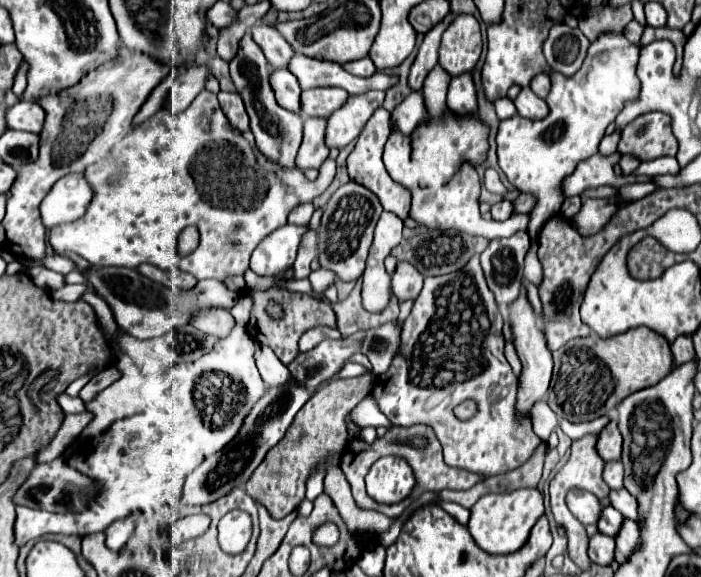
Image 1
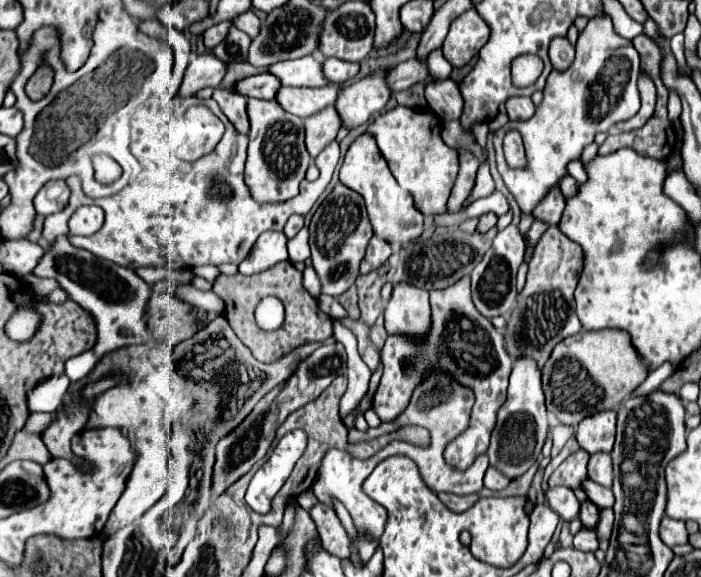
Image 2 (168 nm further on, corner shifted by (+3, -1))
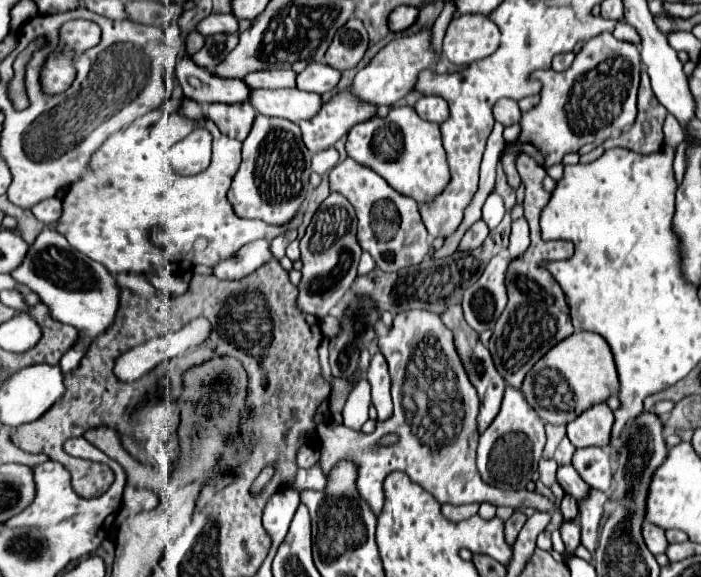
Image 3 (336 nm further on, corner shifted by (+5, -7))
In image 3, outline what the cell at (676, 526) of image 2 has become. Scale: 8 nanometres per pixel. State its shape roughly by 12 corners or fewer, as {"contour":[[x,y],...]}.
{"contour":[[647,522],[643,538],[647,548],[657,556],[669,546],[665,530]]}

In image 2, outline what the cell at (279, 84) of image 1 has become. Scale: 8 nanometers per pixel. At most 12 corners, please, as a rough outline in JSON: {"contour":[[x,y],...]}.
{"contour":[[255,74],[233,84],[245,98],[273,100],[279,80]]}

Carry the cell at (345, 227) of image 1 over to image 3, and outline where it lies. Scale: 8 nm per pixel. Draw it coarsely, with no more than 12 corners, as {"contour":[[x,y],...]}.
{"contour":[[331,192],[301,238],[299,308],[325,318],[357,278],[355,208]]}

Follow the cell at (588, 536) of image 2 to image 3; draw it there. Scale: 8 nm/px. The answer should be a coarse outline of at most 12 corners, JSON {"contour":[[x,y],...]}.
{"contour":[[563,522],[561,538],[567,552],[581,544],[579,522]]}

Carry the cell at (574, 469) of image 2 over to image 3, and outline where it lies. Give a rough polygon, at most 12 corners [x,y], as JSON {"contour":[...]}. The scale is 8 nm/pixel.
{"contour":[[539,460],[539,480],[551,488],[557,482],[555,460]]}

